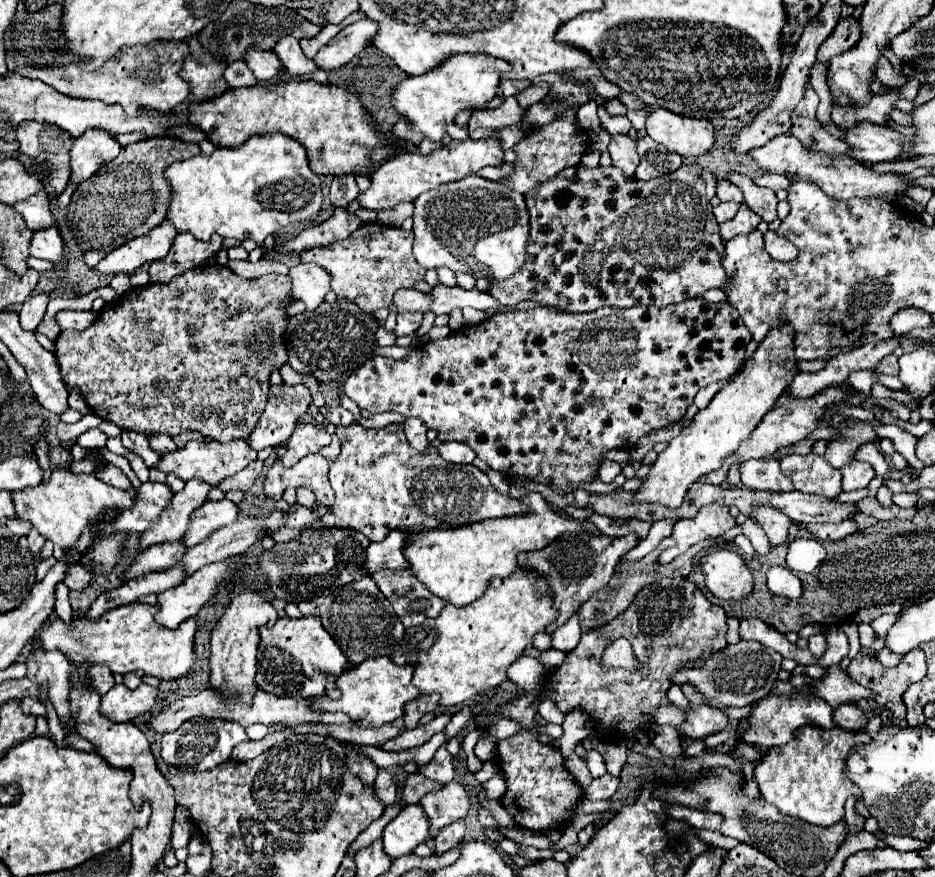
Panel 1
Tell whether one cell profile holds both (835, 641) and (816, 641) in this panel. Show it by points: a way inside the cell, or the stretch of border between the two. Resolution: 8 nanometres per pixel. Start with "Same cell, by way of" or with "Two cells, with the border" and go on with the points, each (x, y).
Two cells, with the border (815, 660), (817, 658), (822, 657), (822, 654), (824, 654), (824, 650), (826, 650), (825, 632)

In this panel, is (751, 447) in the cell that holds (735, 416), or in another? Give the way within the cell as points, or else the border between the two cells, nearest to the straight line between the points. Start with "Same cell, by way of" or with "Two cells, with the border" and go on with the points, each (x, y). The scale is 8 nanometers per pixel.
Two cells, with the border (718, 469), (730, 454), (739, 450), (740, 444), (750, 437), (750, 434), (758, 427), (758, 424), (761, 424), (762, 418), (775, 406)

